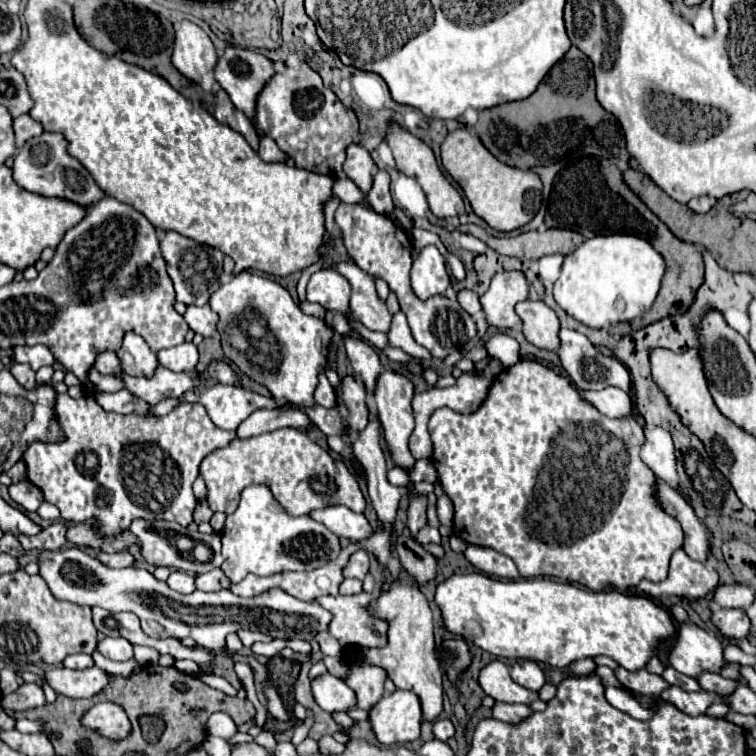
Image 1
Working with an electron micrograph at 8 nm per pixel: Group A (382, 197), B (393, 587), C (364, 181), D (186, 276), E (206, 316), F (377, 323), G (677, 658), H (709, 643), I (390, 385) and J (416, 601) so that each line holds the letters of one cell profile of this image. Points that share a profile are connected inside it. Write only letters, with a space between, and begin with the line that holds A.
A
B J
C
D
E
F
G H
I

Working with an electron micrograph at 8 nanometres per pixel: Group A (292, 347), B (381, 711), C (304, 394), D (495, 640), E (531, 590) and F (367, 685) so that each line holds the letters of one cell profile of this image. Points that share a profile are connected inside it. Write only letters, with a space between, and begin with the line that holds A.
A C
B
D E
F

